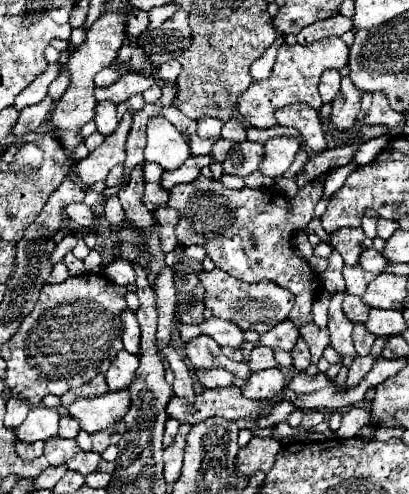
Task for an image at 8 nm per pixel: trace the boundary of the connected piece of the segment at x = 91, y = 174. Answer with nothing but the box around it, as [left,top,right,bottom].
[73,112,131,186]

